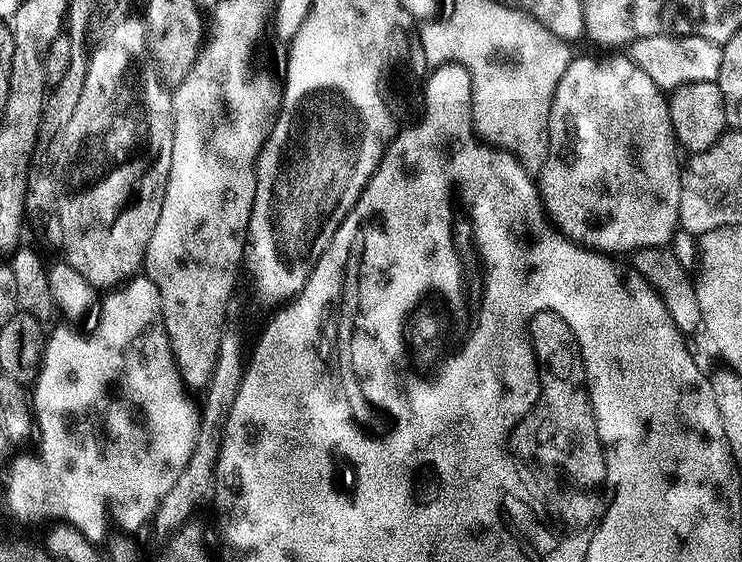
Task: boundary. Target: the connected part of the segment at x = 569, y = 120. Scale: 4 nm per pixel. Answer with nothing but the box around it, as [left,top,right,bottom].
[538,54,681,254]

